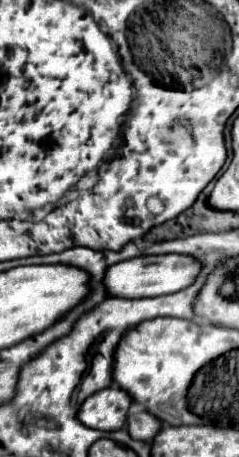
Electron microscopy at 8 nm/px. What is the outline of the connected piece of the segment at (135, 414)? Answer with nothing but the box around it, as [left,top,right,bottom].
[128,403,162,441]

